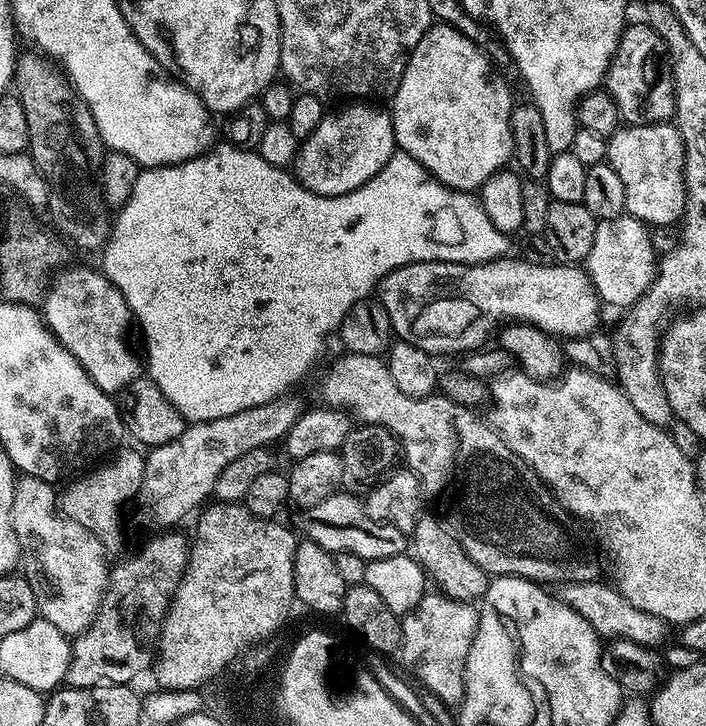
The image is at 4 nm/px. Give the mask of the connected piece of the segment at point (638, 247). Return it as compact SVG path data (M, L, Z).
M630 215L613 220L601 220L594 230L594 246L586 261L586 271L592 285L605 305L613 304L619 310L631 309L638 297L644 295L656 276L658 253L652 245L649 225Z

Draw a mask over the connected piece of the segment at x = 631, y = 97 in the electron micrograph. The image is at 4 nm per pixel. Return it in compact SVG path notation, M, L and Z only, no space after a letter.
M645 22L629 23L620 36L616 52L608 67L606 91L618 102L621 121L629 124L667 124L675 114L675 82L668 63L666 42Z

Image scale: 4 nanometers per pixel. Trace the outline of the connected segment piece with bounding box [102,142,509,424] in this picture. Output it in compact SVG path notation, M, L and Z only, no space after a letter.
M217 143L202 156L185 160L183 164L169 164L166 168L144 168L132 187L132 193L110 228L108 243L102 249L102 271L115 288L126 298L128 309L135 323L144 331L144 344L148 347L146 372L156 383L158 390L170 398L170 402L184 415L185 421L201 424L207 420L226 418L254 406L269 404L285 395L311 370L324 348L324 339L339 329L342 318L354 306L354 302L371 297L381 280L394 270L417 260L441 260L451 264L483 264L486 260L498 260L505 255L509 237L499 232L486 218L479 199L471 192L459 192L436 180L410 154L399 150L358 190L350 190L341 196L319 196L300 185L291 171L270 166L255 150L235 148L233 144Z

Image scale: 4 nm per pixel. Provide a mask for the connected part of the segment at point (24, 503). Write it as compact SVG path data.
M21 475L17 479L14 502L10 506L10 522L14 522L14 534L18 534L22 575L30 582L30 590L34 590L37 613L46 622L58 626L58 630L62 630L65 636L77 637L90 626L99 610L104 592L108 589L110 561L104 557L105 541L101 540L93 529L78 526L78 522L61 516L57 489L42 482L42 478L33 476Z

